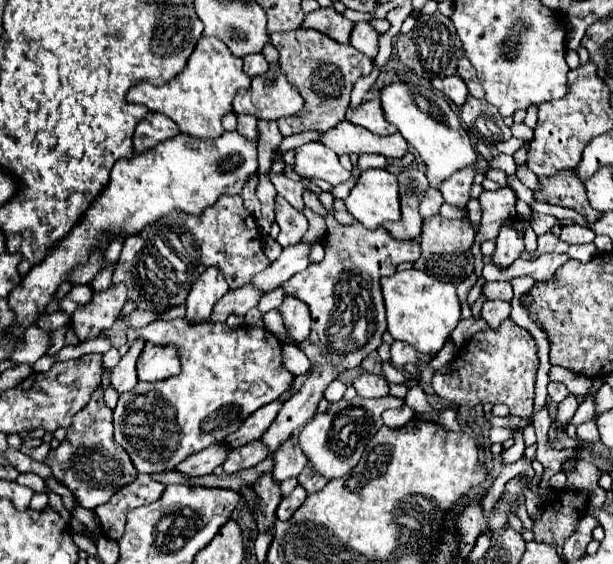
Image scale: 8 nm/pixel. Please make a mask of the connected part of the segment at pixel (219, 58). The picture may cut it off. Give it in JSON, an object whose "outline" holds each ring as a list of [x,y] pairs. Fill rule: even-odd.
{"outline":[[[202,37],[190,55],[186,69],[176,75],[170,83],[162,87],[154,87],[150,83],[134,85],[128,91],[130,103],[142,103],[150,111],[158,111],[168,115],[182,133],[188,133],[192,137],[204,137],[204,139],[216,139],[224,133],[222,129],[222,117],[232,113],[232,101],[238,89],[248,89],[250,77],[242,69],[242,59],[234,57],[226,43],[222,43],[216,37]]]}

